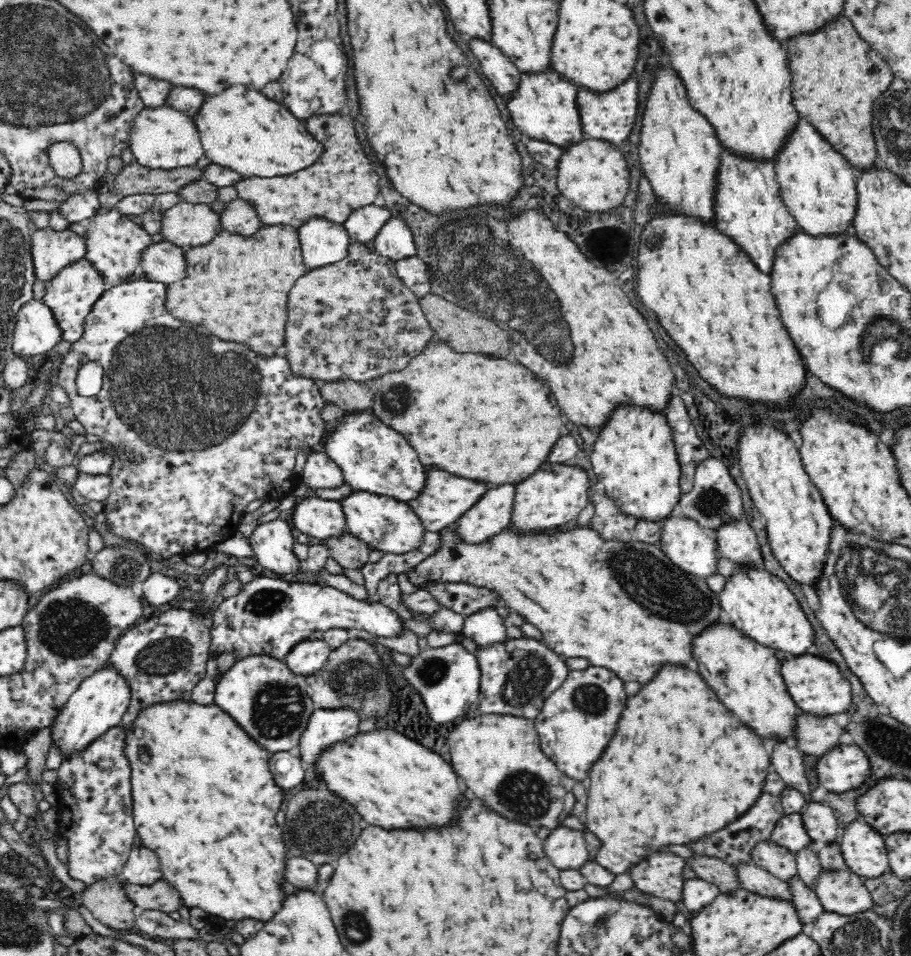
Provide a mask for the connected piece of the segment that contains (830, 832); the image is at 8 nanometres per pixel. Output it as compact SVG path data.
M825 802L812 803L801 812L806 830L813 840L820 840L826 845L838 845L838 824L834 812Z

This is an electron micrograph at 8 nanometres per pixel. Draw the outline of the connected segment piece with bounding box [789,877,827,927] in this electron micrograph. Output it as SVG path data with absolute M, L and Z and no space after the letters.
M794 877L789 883L794 895L793 907L798 914L798 918L800 918L800 924L802 926L814 926L817 919L827 913L818 893L802 885L802 881L797 877Z

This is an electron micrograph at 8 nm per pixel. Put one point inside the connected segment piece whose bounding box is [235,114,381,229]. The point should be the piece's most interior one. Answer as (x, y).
(344, 181)

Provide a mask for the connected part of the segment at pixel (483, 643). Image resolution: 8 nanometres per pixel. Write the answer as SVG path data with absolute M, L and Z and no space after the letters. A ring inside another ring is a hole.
M495 608L464 616L462 635L474 640L478 648L492 648L510 642L508 630Z

